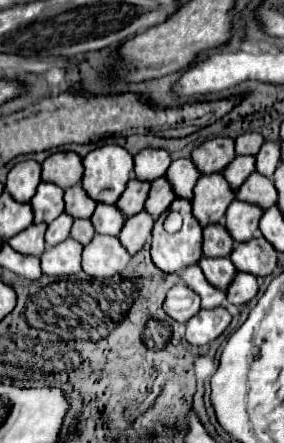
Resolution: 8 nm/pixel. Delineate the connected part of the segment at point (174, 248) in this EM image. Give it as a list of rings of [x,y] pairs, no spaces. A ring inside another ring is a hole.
[[[175,199],[169,209],[181,213],[183,225],[171,235],[161,223],[155,223],[151,259],[163,273],[179,273],[185,267],[197,265],[201,259],[201,225],[195,221],[189,201]]]

